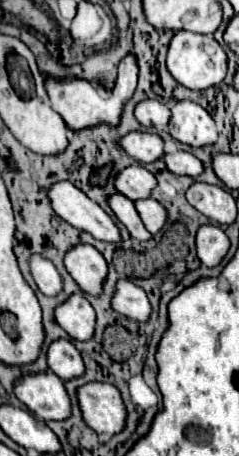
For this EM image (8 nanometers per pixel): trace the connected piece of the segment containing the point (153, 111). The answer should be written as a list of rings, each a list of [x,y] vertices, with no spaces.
[[[147,99],[135,107],[135,117],[145,127],[165,127],[171,119],[171,111],[165,103]]]

